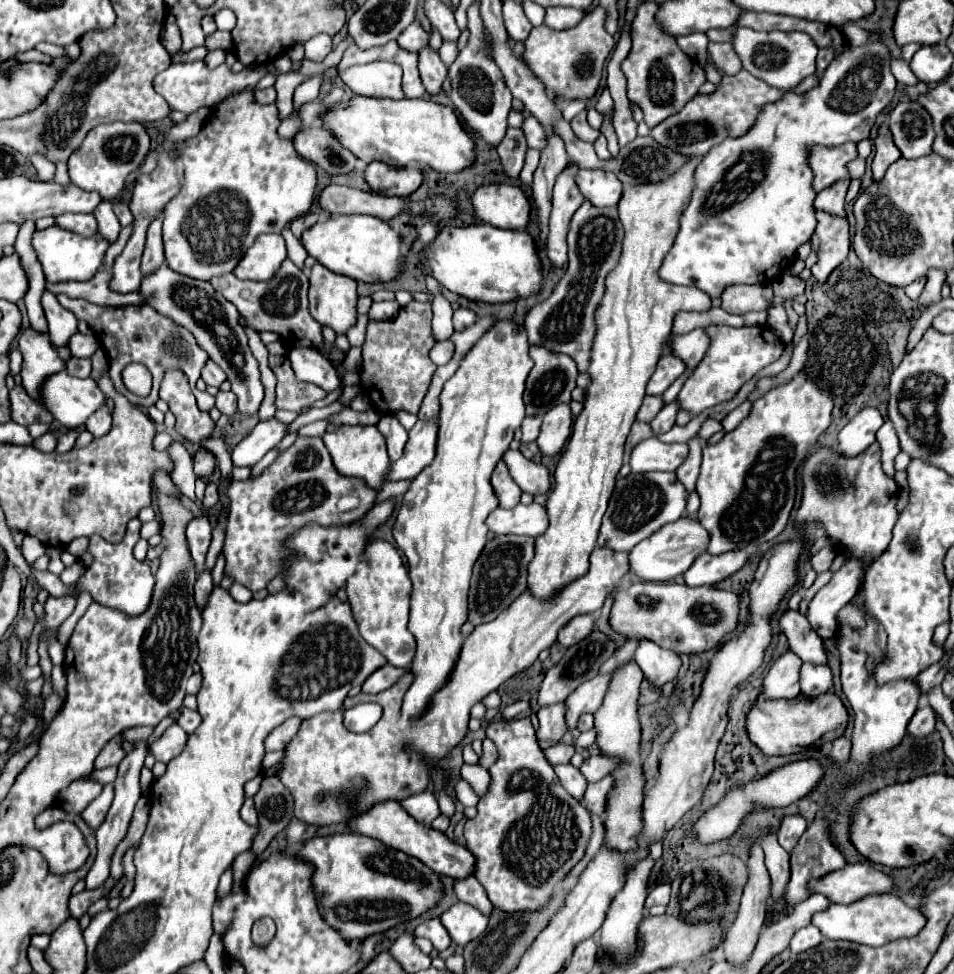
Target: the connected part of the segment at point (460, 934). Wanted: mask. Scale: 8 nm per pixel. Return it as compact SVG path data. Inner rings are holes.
M459 902L455 906L451 906L447 912L443 912L441 916L443 926L447 928L451 940L457 946L465 946L471 940L479 938L485 930L487 930L487 922L489 918L483 916L477 908L473 908L471 904Z

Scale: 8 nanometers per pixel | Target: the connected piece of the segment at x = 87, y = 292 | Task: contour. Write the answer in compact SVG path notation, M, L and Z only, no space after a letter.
M99 270L91 280L47 284L47 290L53 294L65 294L69 298L83 298L83 300L89 300L99 306L129 306L129 304L139 306L139 304L145 304L139 292L129 292L129 294L111 292L109 280L111 280L111 272Z

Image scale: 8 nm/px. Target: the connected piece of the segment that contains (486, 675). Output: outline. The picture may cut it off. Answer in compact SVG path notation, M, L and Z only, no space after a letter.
M595 548L589 572L565 586L553 600L535 600L527 590L525 596L519 596L519 600L493 622L475 626L475 632L465 638L449 680L433 694L427 710L419 718L405 720L401 716L403 694L413 682L411 670L405 670L405 674L385 692L361 692L359 696L345 700L345 708L361 702L377 702L383 708L381 720L365 734L349 732L343 726L343 712L321 712L303 720L299 732L285 748L281 770L277 772L279 780L289 788L295 800L295 816L315 826L347 824L351 818L367 812L379 802L401 802L411 794L423 792L429 784L429 768L423 760L429 758L439 762L463 740L473 704L481 702L513 674L529 668L539 652L557 640L557 632L571 618L597 612L627 572L627 552Z

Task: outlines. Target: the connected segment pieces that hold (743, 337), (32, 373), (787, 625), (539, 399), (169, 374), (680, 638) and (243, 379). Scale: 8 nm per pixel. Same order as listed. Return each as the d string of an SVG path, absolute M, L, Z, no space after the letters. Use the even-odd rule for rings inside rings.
M717 324L717 326L707 326L705 330L707 336L711 338L709 350L699 362L699 366L693 370L693 374L685 380L681 392L675 398L679 410L687 410L693 416L701 414L707 408L713 408L715 404L731 400L747 380L751 380L761 368L775 362L785 348L785 344L777 336L773 336L773 332L767 326L733 328Z
M25 328L21 332L19 352L23 356L23 386L31 396L35 396L35 400L39 400L39 380L43 380L43 376L51 376L51 372L65 370L65 362L49 342L49 334L33 328Z
M789 608L779 618L779 626L789 640L789 648L801 660L815 660L815 664L827 662L823 640L819 640L819 636L815 636L815 630L809 626L807 618L799 610Z
M531 346L531 358L535 366L529 372L527 388L523 394L527 416L543 416L543 412L549 412L553 406L561 402L571 402L571 390L575 388L575 378L579 374L575 368L575 362L569 356L555 354L545 348L535 348L535 346Z
M167 370L161 382L159 398L163 398L169 404L169 410L175 414L177 424L175 430L179 436L191 440L193 444L199 444L201 438L207 438L213 434L215 422L207 412L201 412L197 408L195 396L189 388L187 376L181 370Z
M639 582L615 594L611 626L629 636L647 636L677 654L701 654L721 646L739 626L739 596L713 586L689 588L687 584Z
M161 264L155 272L147 274L141 284L141 294L149 306L153 306L161 316L169 318L173 324L187 328L197 344L215 360L227 378L231 380L231 390L237 394L237 404L241 414L255 414L263 400L263 384L259 380L259 364L253 358L245 328L239 324L239 312L223 294L219 294L209 282L195 280L173 272L167 264Z

